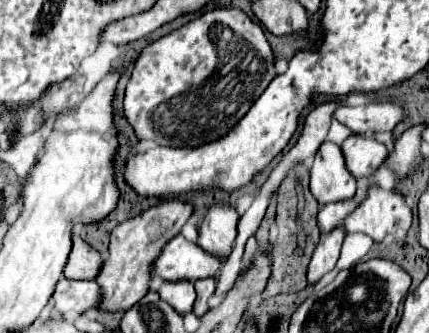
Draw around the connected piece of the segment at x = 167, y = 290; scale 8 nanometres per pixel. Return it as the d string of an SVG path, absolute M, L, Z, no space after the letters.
M179 281L179 283L159 283L159 295L163 301L167 301L179 315L193 313L195 305L195 289L191 281Z

